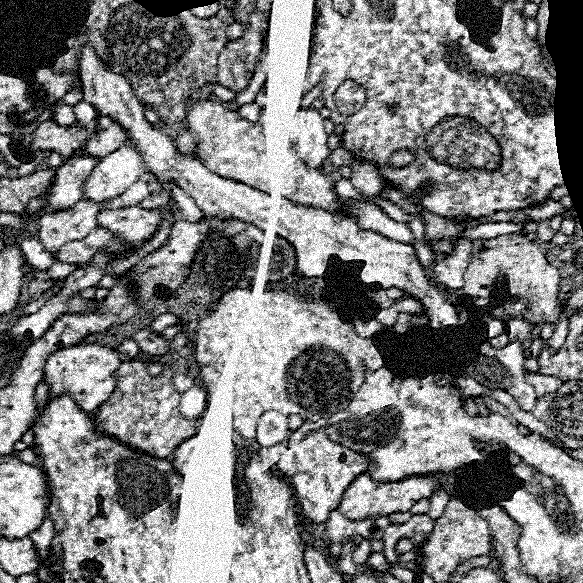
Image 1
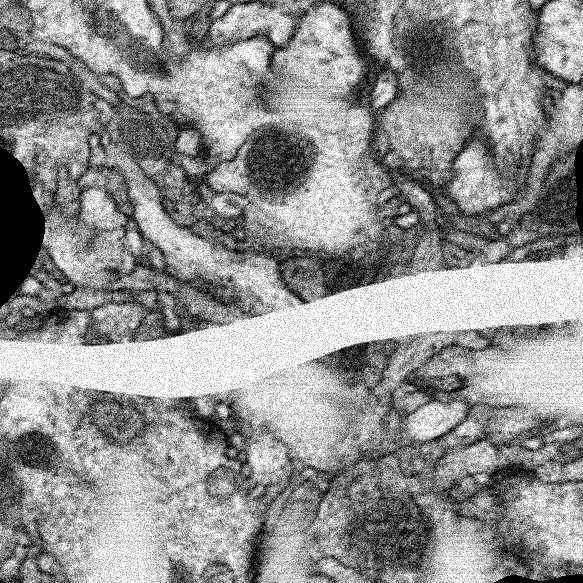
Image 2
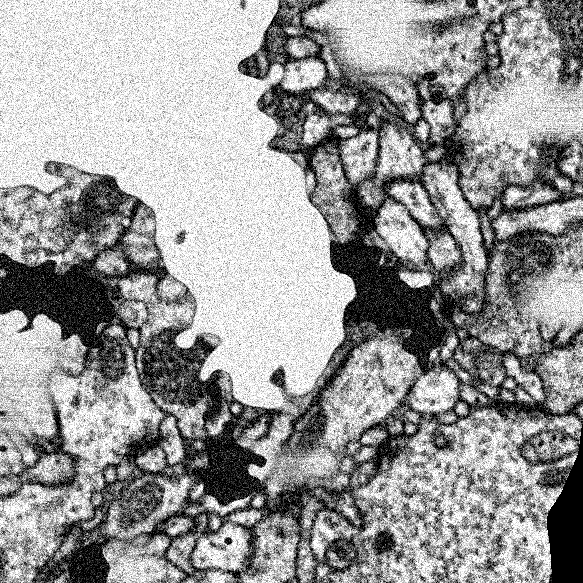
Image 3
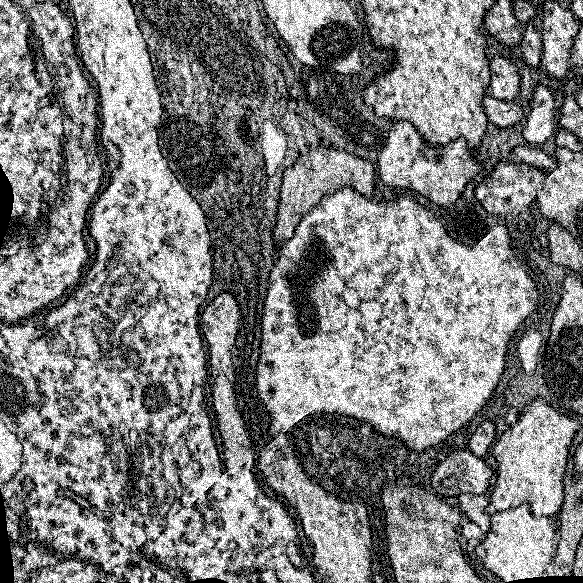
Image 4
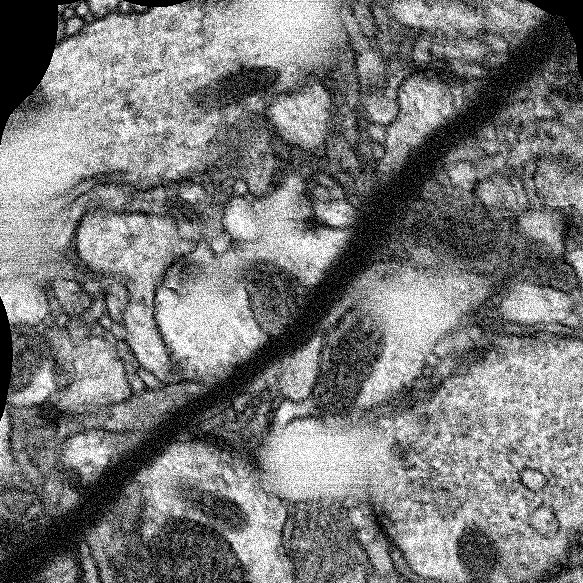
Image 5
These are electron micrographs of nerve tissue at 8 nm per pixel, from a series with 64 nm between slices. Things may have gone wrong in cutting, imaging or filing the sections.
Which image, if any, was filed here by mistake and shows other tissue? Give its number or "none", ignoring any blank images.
4

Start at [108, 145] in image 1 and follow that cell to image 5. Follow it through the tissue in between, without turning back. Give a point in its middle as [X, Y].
[508, 191]

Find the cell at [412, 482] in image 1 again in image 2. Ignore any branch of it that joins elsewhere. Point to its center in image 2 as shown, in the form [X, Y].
[277, 23]

